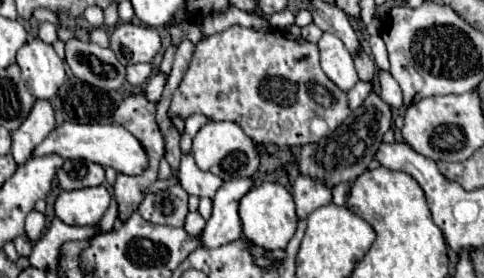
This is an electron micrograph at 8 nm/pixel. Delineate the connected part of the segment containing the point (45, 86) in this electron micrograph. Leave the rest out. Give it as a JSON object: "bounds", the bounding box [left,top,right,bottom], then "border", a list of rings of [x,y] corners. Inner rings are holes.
{"bounds":[16,38,66,98],"border":[[[30,38],[20,50],[16,58],[26,88],[36,98],[52,98],[56,96],[58,88],[66,80],[64,60],[58,58],[52,44],[42,42],[40,38]]]}

